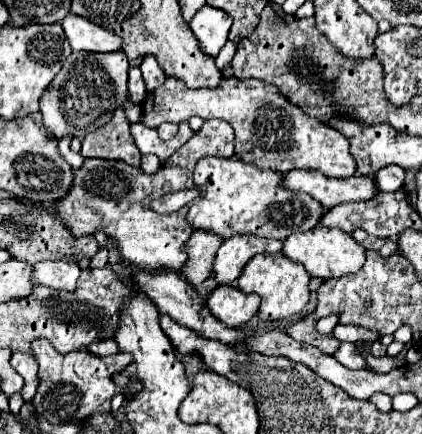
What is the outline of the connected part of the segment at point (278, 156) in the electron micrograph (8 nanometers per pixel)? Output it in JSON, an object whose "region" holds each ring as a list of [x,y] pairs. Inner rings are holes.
{"region":[[[167,78],[161,88],[147,94],[145,104],[143,104],[143,124],[149,128],[157,128],[163,122],[181,124],[181,122],[189,120],[191,116],[201,116],[203,120],[221,118],[221,120],[229,122],[231,128],[235,130],[235,156],[257,168],[273,168],[279,172],[291,172],[295,168],[305,168],[305,170],[319,170],[331,178],[349,178],[355,174],[355,158],[349,152],[347,138],[339,130],[331,128],[329,124],[307,116],[301,108],[297,108],[289,100],[285,100],[275,86],[265,84],[261,80],[223,78],[223,82],[219,82],[217,88],[193,90],[193,88],[187,88],[185,82],[177,82],[177,78]]]}

